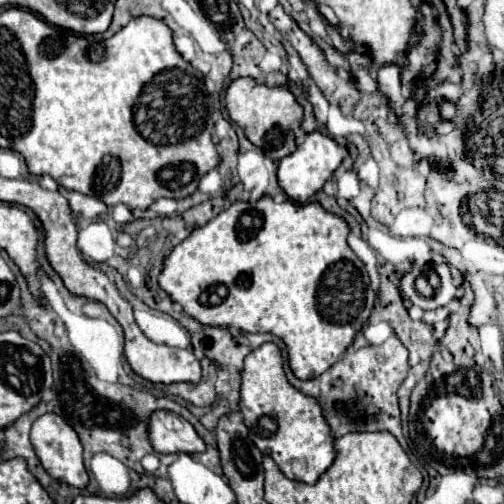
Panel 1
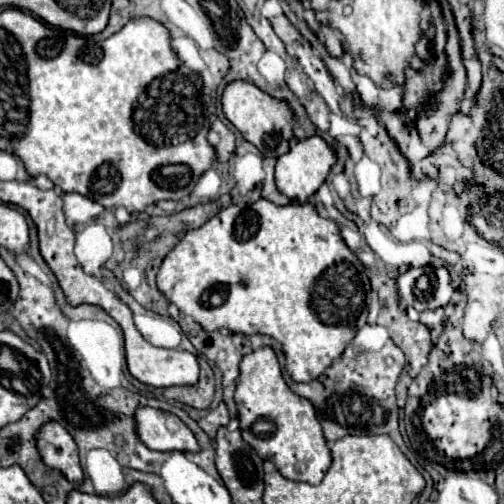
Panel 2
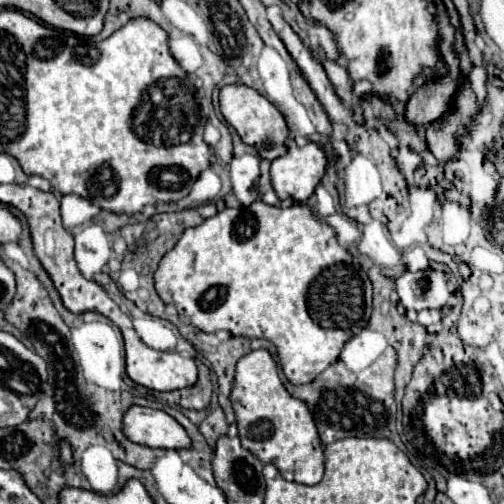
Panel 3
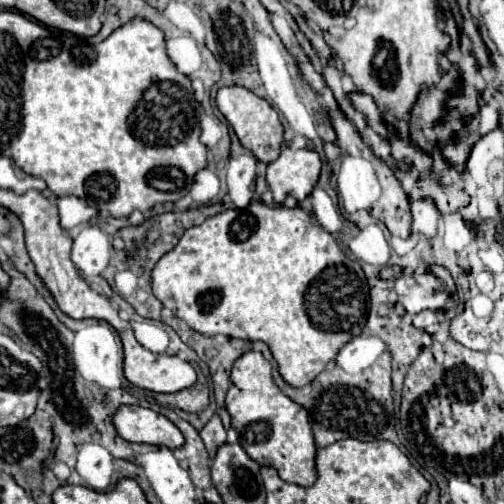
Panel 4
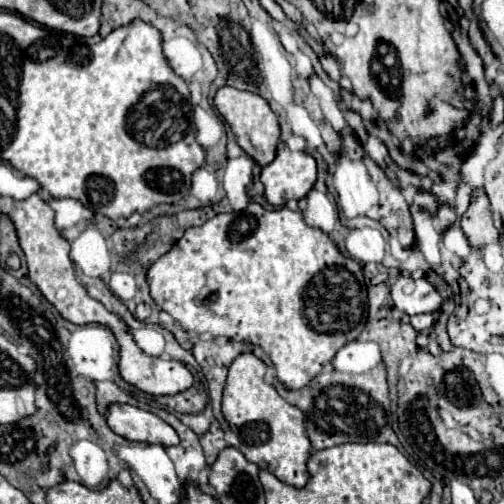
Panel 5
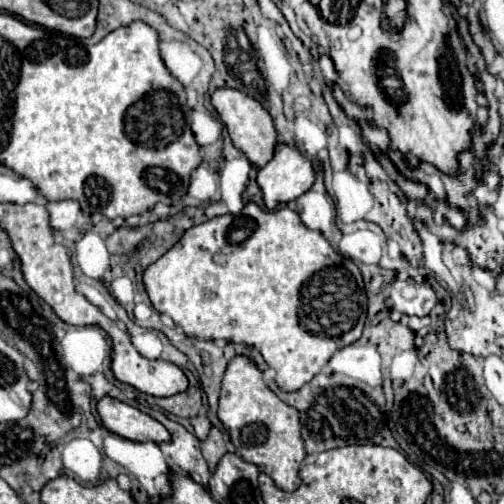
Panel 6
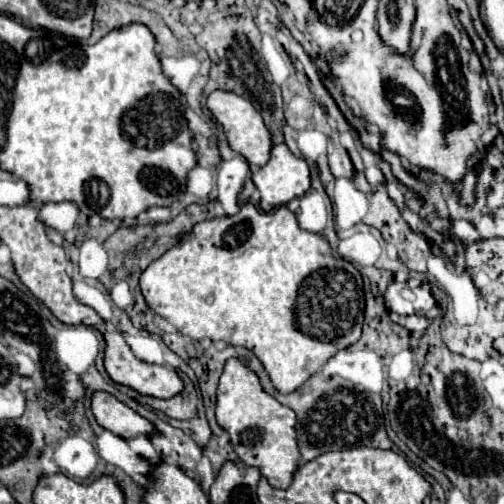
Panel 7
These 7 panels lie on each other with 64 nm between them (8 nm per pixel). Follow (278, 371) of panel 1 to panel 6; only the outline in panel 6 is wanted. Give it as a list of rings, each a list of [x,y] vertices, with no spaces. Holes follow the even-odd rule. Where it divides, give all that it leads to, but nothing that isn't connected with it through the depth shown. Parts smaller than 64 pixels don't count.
[[[234,356],[228,362],[222,392],[218,418],[224,428],[228,428],[236,454],[246,462],[252,462],[266,472],[282,490],[296,490],[300,486],[300,466],[306,458],[304,440],[300,434],[300,414],[296,408],[284,404],[262,380],[262,370],[248,356]]]

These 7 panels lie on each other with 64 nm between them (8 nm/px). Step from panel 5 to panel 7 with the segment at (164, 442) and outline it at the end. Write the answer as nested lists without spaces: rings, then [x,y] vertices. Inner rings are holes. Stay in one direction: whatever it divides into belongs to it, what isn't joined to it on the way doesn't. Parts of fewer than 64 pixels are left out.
[[[96,392],[90,410],[94,412],[98,424],[114,432],[116,436],[156,436],[156,426],[150,420],[146,420],[108,392]]]

